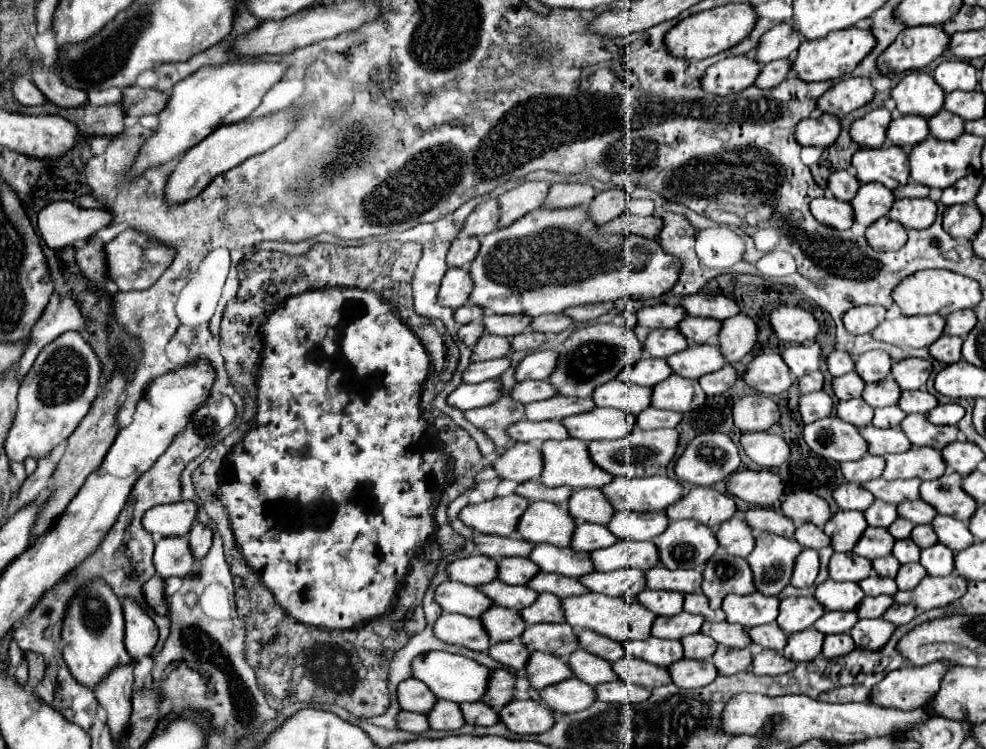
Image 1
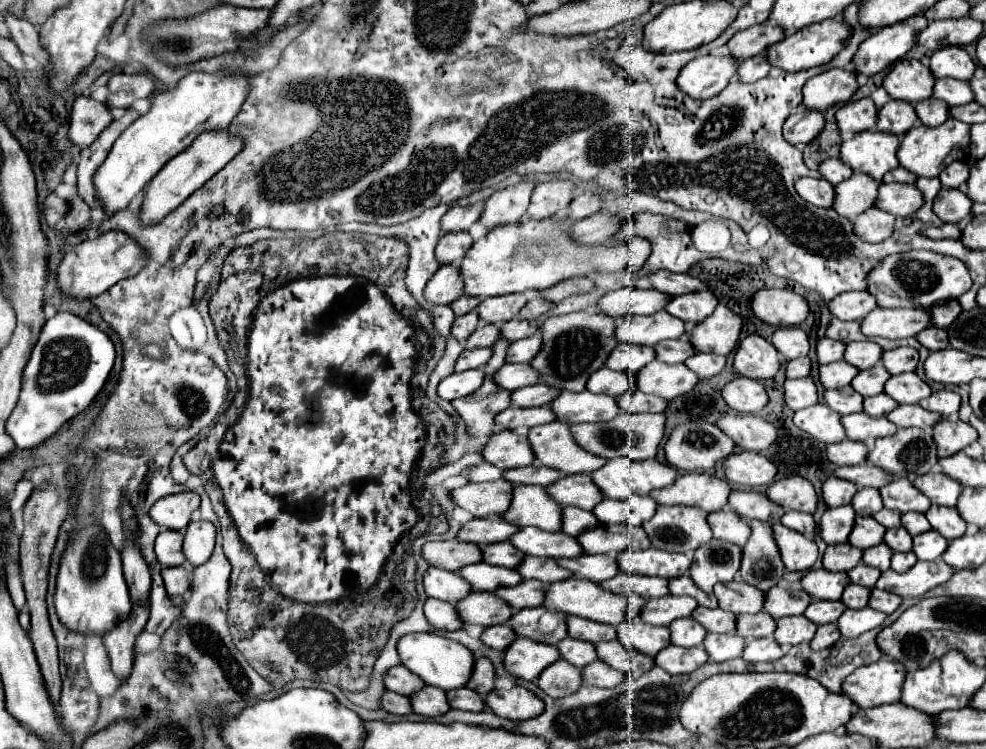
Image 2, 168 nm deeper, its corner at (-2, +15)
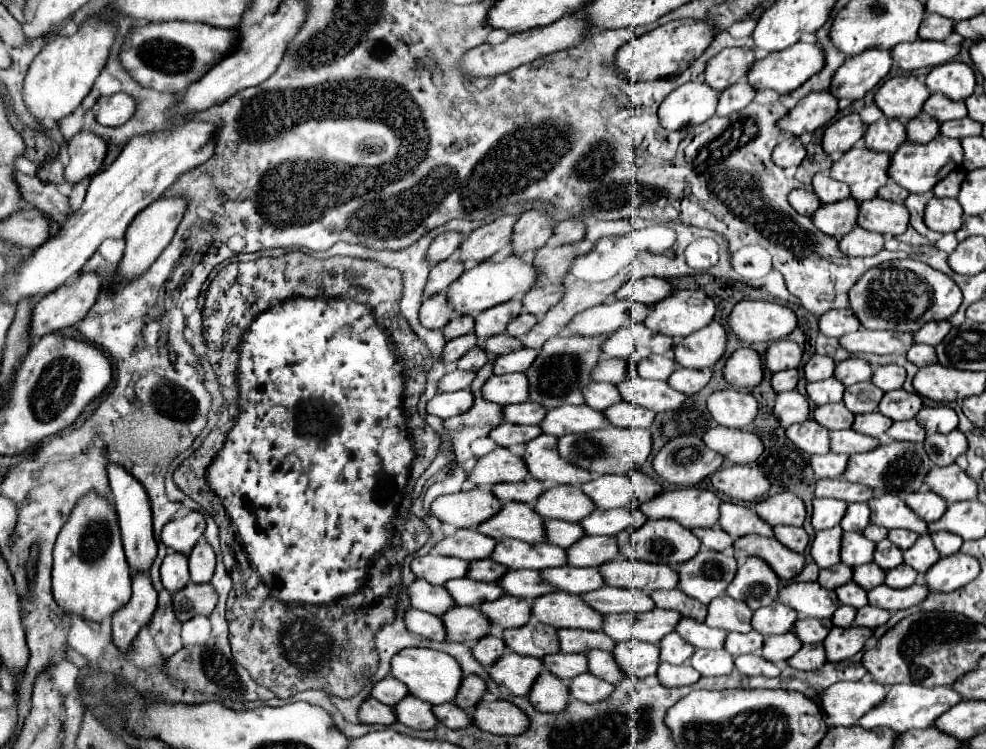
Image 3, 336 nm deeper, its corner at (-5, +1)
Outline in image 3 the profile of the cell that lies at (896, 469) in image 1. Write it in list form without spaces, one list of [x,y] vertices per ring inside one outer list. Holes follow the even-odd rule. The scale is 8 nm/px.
[[[892,441],[890,445],[880,445],[874,451],[850,455],[850,465],[846,467],[846,479],[854,483],[864,483],[872,487],[876,495],[892,493],[904,499],[908,493],[918,491],[924,483],[924,477],[930,471],[930,459],[924,447],[910,443],[910,441]]]

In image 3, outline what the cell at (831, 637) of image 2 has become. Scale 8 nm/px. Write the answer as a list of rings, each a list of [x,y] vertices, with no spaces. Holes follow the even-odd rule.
[[[822,643],[802,645],[800,651],[794,657],[790,657],[786,663],[794,669],[800,669],[800,671],[814,671],[826,663],[824,647],[822,647]]]

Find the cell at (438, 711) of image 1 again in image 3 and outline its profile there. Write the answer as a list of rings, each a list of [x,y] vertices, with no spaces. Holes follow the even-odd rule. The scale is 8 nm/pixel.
[[[412,695],[404,697],[392,709],[394,709],[396,721],[402,725],[408,725],[412,729],[432,729],[438,725],[438,721],[434,719],[434,713],[432,713],[432,705],[422,699],[416,699]]]

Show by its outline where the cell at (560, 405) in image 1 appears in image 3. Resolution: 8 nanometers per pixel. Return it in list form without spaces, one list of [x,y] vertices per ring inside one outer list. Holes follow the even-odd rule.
[[[518,403],[518,405],[504,405],[502,407],[504,423],[518,423],[518,425],[538,425],[546,415],[546,409],[538,403]]]

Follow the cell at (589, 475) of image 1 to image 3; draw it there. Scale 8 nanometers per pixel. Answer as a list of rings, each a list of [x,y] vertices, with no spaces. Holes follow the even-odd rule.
[[[542,433],[538,435],[538,439],[532,439],[526,445],[522,459],[528,467],[530,477],[550,485],[582,485],[590,481],[592,473],[566,463],[558,455],[556,441],[558,439],[554,435]]]

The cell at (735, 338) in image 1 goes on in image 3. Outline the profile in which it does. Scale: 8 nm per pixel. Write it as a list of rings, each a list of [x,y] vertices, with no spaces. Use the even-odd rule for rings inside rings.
[[[714,321],[702,331],[688,335],[672,349],[674,349],[674,361],[678,367],[710,369],[726,351],[724,327]]]

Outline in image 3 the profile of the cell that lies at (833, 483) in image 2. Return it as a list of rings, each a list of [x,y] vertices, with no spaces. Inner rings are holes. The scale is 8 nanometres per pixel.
[[[814,499],[812,501],[812,527],[814,531],[836,527],[846,513],[846,503],[840,499]]]

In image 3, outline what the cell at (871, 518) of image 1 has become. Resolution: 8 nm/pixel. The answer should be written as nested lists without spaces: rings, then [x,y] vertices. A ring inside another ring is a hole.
[[[850,503],[846,515],[840,521],[844,531],[864,531],[870,523],[870,507],[866,503]]]

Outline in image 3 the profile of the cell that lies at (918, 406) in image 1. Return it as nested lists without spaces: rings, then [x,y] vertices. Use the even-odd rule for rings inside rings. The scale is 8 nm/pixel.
[[[896,389],[890,393],[884,393],[878,411],[894,421],[906,421],[914,419],[916,413],[922,409],[922,399],[916,393],[906,393],[904,389]]]

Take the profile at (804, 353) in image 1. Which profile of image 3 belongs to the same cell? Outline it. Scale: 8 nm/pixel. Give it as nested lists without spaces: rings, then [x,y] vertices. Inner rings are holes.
[[[774,341],[766,351],[766,367],[776,373],[782,369],[796,369],[800,365],[802,351],[794,341]]]

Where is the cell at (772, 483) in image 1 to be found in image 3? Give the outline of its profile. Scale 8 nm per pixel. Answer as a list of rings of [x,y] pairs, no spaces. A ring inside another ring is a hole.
[[[732,465],[726,469],[718,469],[710,477],[714,489],[718,493],[724,493],[730,499],[736,501],[754,501],[770,489],[768,479],[762,475],[758,467],[748,465]]]

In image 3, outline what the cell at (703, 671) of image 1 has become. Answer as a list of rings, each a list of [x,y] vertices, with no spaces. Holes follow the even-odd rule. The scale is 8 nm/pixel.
[[[660,663],[658,667],[658,681],[664,687],[684,687],[692,685],[700,679],[698,671],[690,667],[690,663],[684,665],[670,665],[670,663]]]

